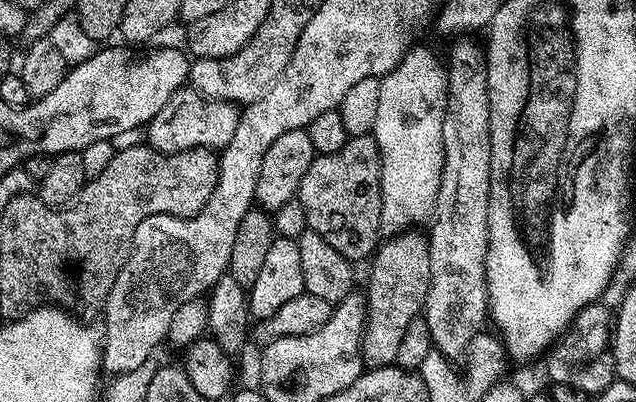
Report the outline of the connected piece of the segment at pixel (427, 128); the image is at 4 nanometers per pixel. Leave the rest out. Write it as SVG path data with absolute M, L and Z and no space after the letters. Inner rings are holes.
M419 46L409 50L404 59L380 79L378 120L374 120L372 134L380 153L380 233L384 236L395 236L431 219L444 167L442 120L448 103L448 72L442 58Z

